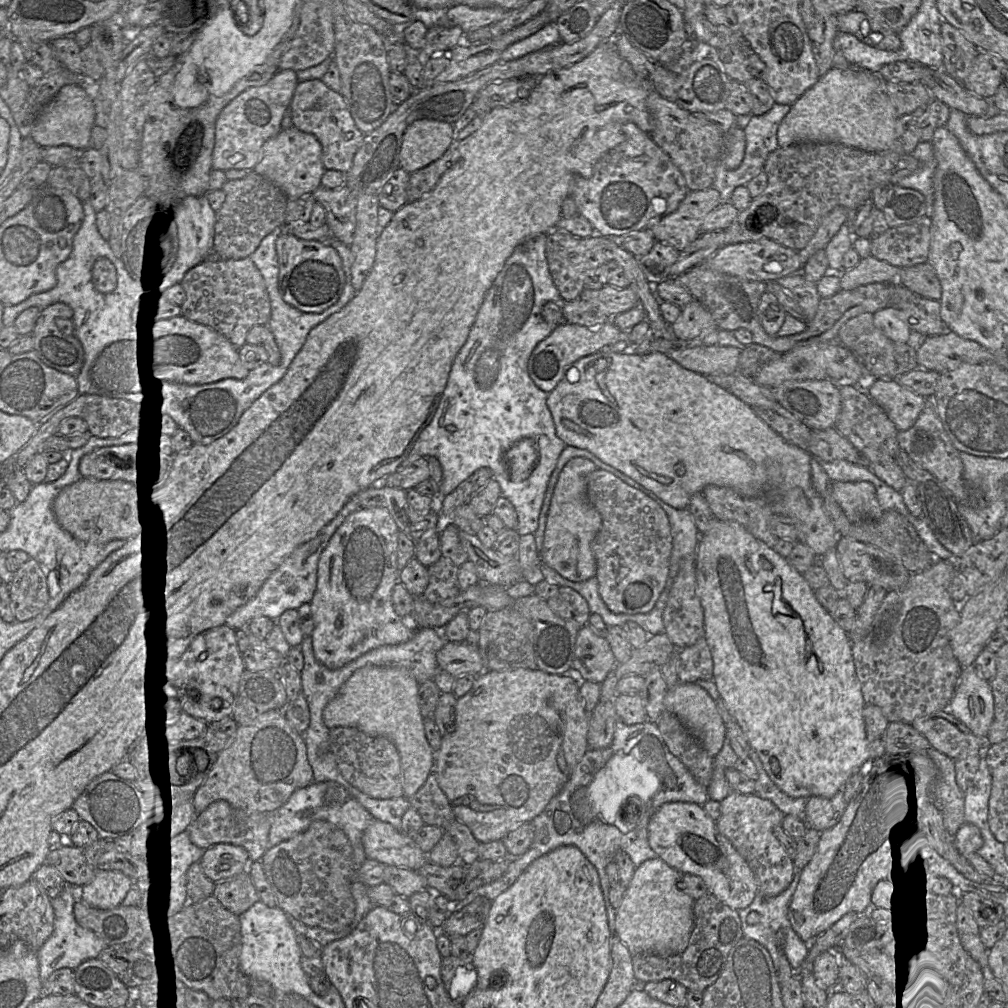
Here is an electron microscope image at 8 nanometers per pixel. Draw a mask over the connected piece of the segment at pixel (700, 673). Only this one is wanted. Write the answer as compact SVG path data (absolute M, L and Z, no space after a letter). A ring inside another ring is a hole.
M705 636L695 644L679 649L678 653L680 683L713 680L714 663Z

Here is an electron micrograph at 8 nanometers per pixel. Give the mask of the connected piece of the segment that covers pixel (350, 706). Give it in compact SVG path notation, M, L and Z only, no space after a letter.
M367 665L348 678L323 710L323 722L329 730L353 727L369 736L384 736L393 742L400 756L403 796L408 800L423 786L435 764L435 751L426 739L420 713L419 686L405 668Z

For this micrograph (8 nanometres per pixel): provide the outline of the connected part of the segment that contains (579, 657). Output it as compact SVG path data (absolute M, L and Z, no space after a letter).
M590 625L581 627L572 667L581 673L583 679L601 684L616 665L607 639L599 636Z

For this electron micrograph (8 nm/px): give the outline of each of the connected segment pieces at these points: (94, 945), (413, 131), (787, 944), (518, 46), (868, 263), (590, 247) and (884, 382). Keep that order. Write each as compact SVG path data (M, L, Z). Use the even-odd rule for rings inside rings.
M65 884L61 893L50 899L54 910L54 930L43 946L37 951L39 974L42 983L50 975L62 968L75 970L88 959L98 958L100 952L106 948L106 943L93 931L81 927L74 917L74 905L80 901L82 887Z
M417 120L406 129L400 151L400 167L409 174L438 160L454 142L454 127L435 120Z
M794 867L793 880L786 890L775 897L767 897L758 891L753 902L749 906L738 910L742 922L743 936L757 941L768 950L776 971L779 969L780 959L787 959L793 970L801 969L808 954L809 943L803 941L798 936L792 929L788 919L789 904L797 888L800 875L801 870ZM751 912L758 912L762 916L759 923L748 923L747 918Z
M556 21L549 22L543 28L507 47L501 54L502 62L514 60L548 46L562 43Z
M874 256L861 259L851 270L840 275L841 290L853 290L871 283L898 283L901 268Z
M553 229L547 233L546 257L554 285L563 301L574 301L586 288L586 279L600 265L613 261L615 247L613 238L594 234L587 238L578 238L565 230Z
M872 379L861 388L884 409L898 431L910 429L928 401L890 379Z

